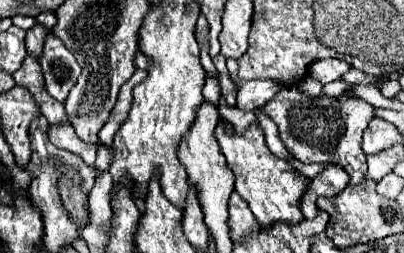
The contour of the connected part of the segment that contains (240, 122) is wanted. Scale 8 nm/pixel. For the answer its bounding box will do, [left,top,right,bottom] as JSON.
[218,98,258,132]

